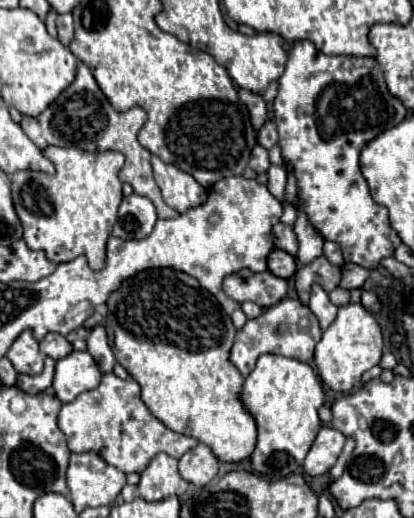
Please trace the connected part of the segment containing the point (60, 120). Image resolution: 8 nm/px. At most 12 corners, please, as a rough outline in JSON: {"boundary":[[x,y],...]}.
{"boundary":[[89,67],[21,129],[39,149],[123,153],[119,179],[163,201],[151,153],[137,141],[147,113],[115,111]]}

